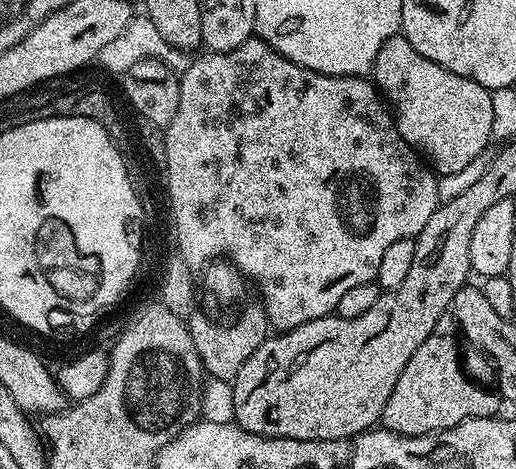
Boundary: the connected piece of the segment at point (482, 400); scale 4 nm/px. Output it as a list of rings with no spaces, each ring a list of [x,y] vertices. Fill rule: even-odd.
[[[450,312],[443,313],[441,319],[437,319],[437,327],[429,331],[429,339],[425,339],[425,343],[413,351],[413,359],[405,363],[405,371],[401,371],[401,379],[397,379],[397,387],[393,387],[389,403],[385,403],[382,428],[412,437],[448,429],[470,417],[494,417],[500,412],[498,392],[491,390],[490,393],[474,385],[463,374],[463,365],[459,362],[459,341],[461,345],[455,318]]]

